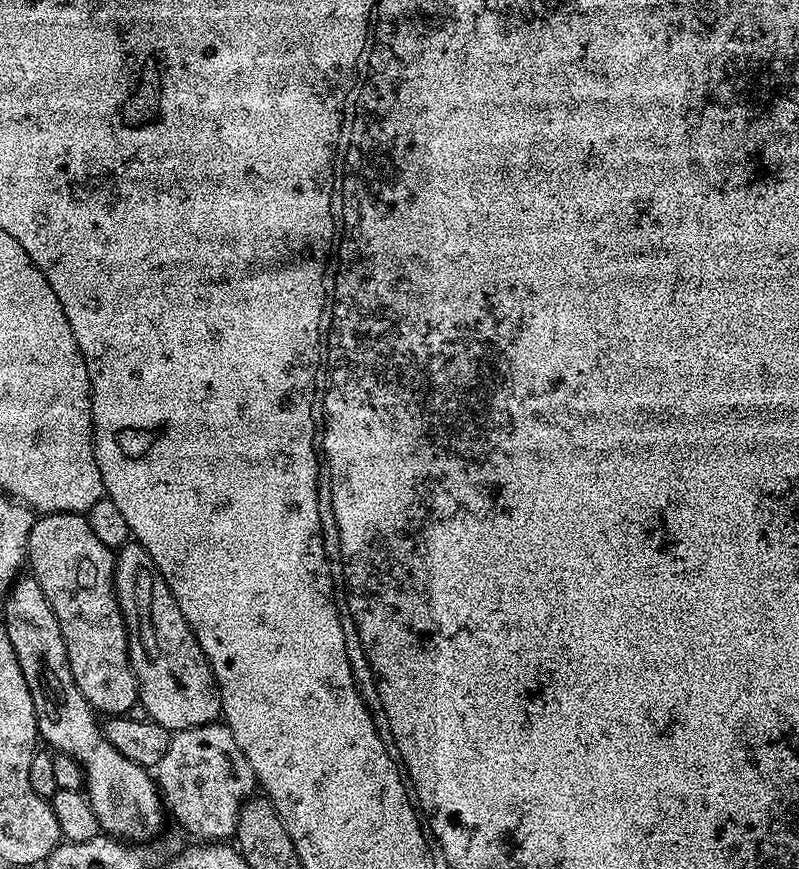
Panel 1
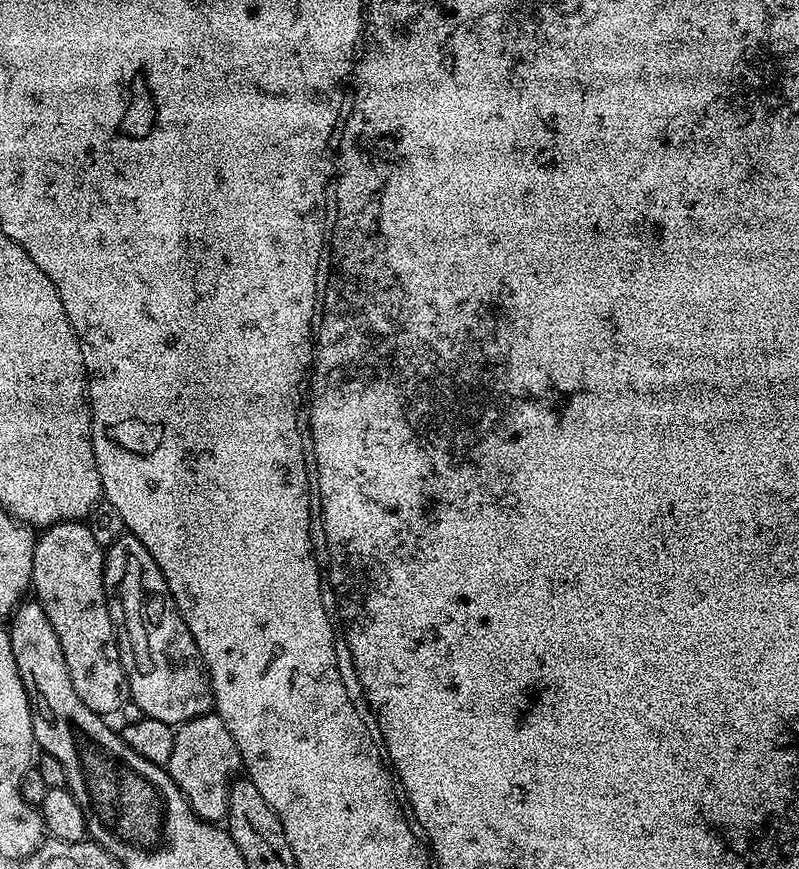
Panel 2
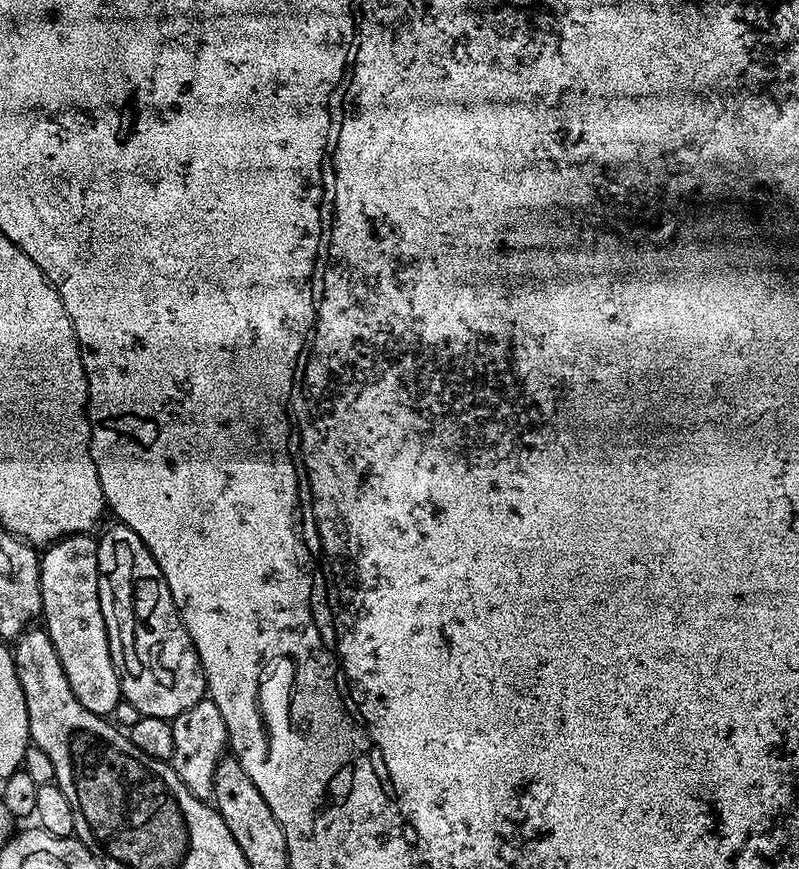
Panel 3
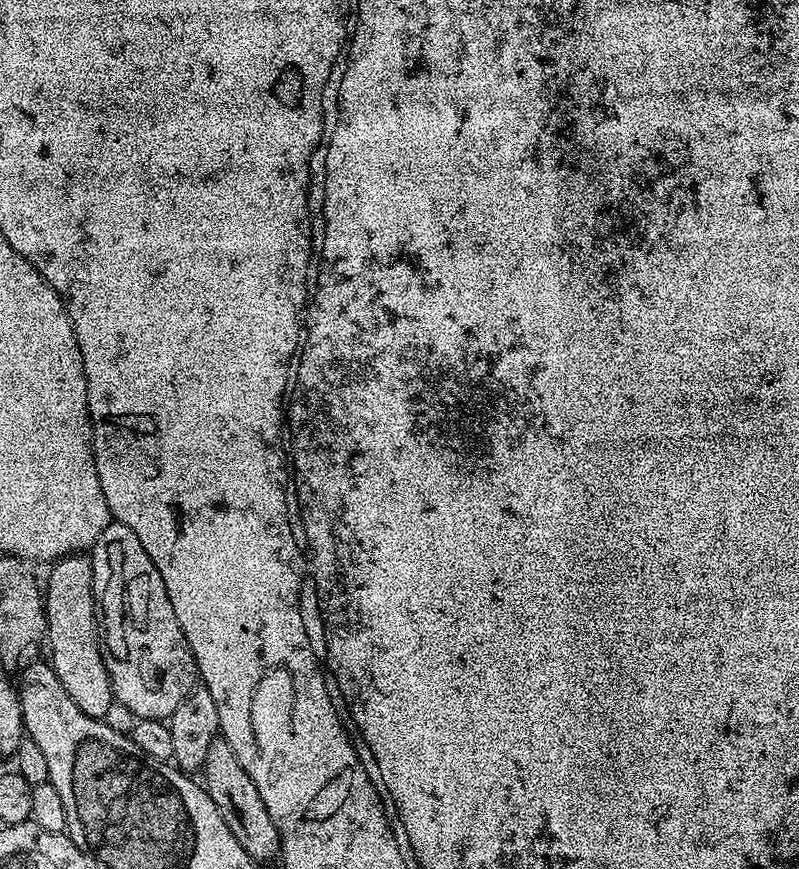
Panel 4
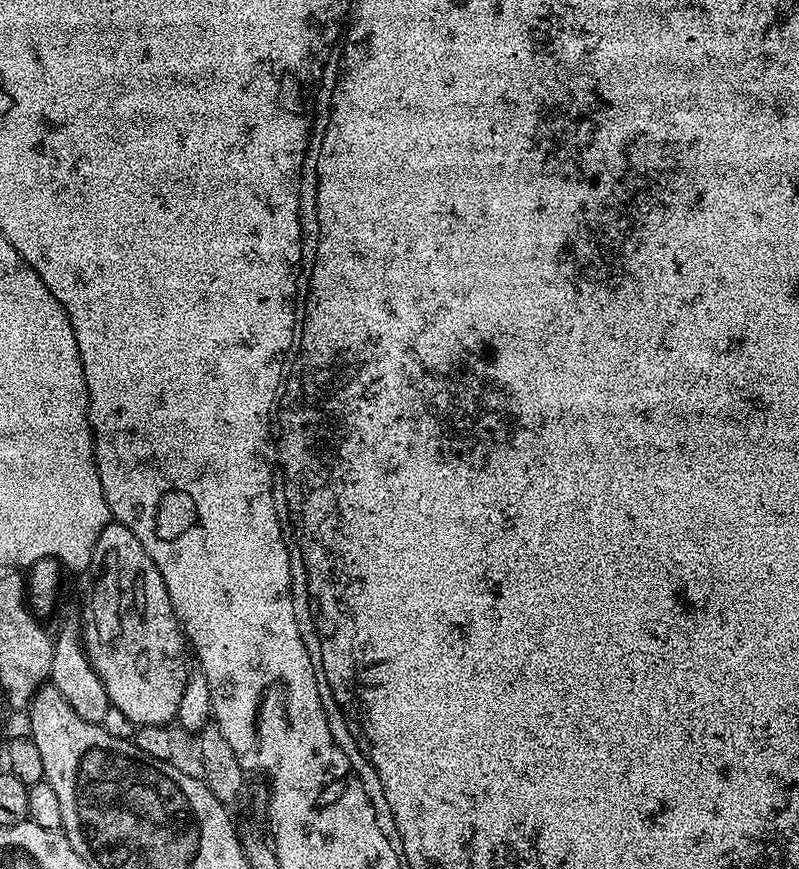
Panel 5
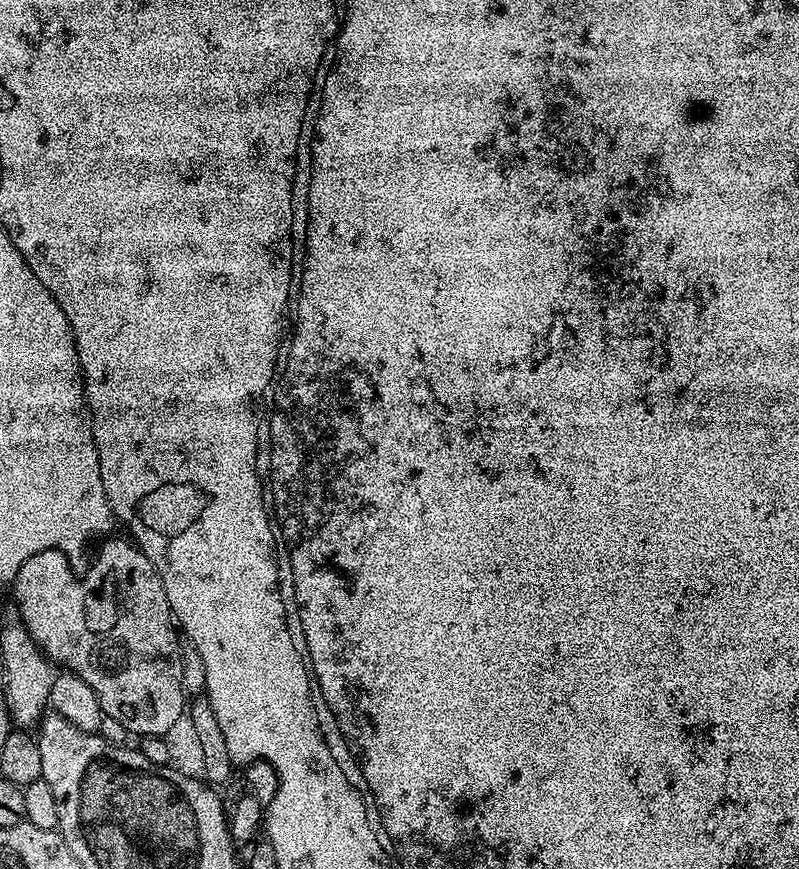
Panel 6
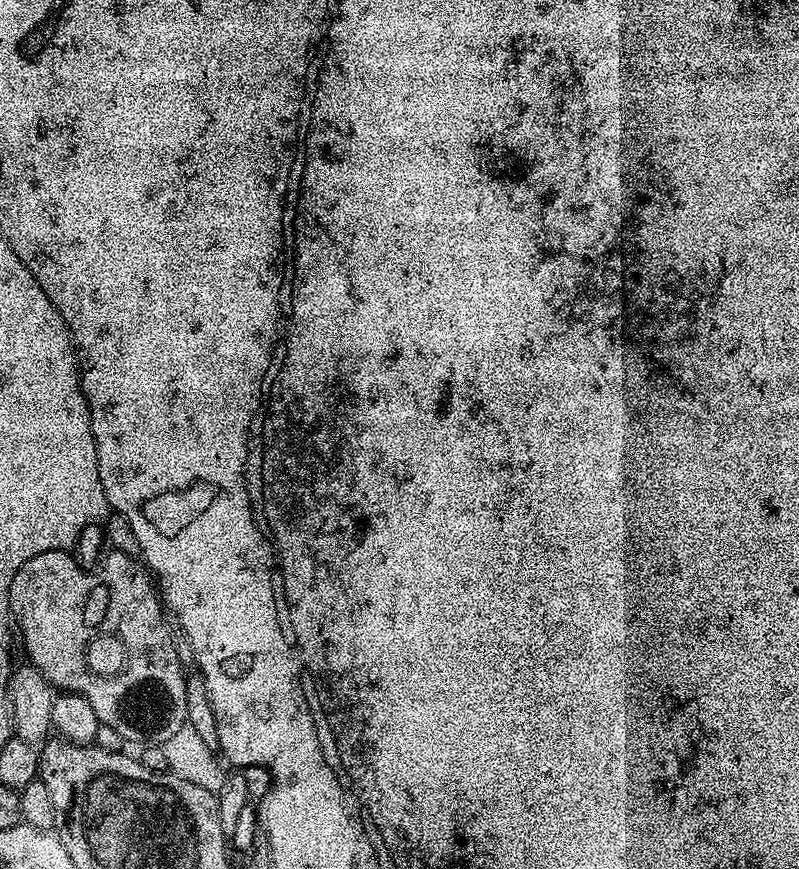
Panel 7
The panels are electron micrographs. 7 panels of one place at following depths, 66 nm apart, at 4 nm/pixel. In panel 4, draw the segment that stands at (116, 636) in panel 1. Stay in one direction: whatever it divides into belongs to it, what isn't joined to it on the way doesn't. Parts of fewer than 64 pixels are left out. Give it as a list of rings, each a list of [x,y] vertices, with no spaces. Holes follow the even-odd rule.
[[[87,555],[64,556],[51,565],[52,573],[43,589],[44,612],[48,616],[46,645],[54,674],[70,694],[70,699],[90,718],[103,720],[114,699],[108,665],[102,651],[102,636],[98,631],[98,605],[92,588],[92,562]]]

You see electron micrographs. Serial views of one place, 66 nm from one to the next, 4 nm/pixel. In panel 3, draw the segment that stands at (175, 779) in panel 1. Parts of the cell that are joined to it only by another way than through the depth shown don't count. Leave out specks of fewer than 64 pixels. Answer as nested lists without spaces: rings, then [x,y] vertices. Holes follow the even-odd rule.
[[[205,698],[182,710],[182,714],[171,717],[170,723],[174,730],[174,754],[170,761],[172,769],[199,800],[211,801],[214,770],[228,748],[228,731],[226,722],[222,722],[222,710],[218,710],[210,698]]]

